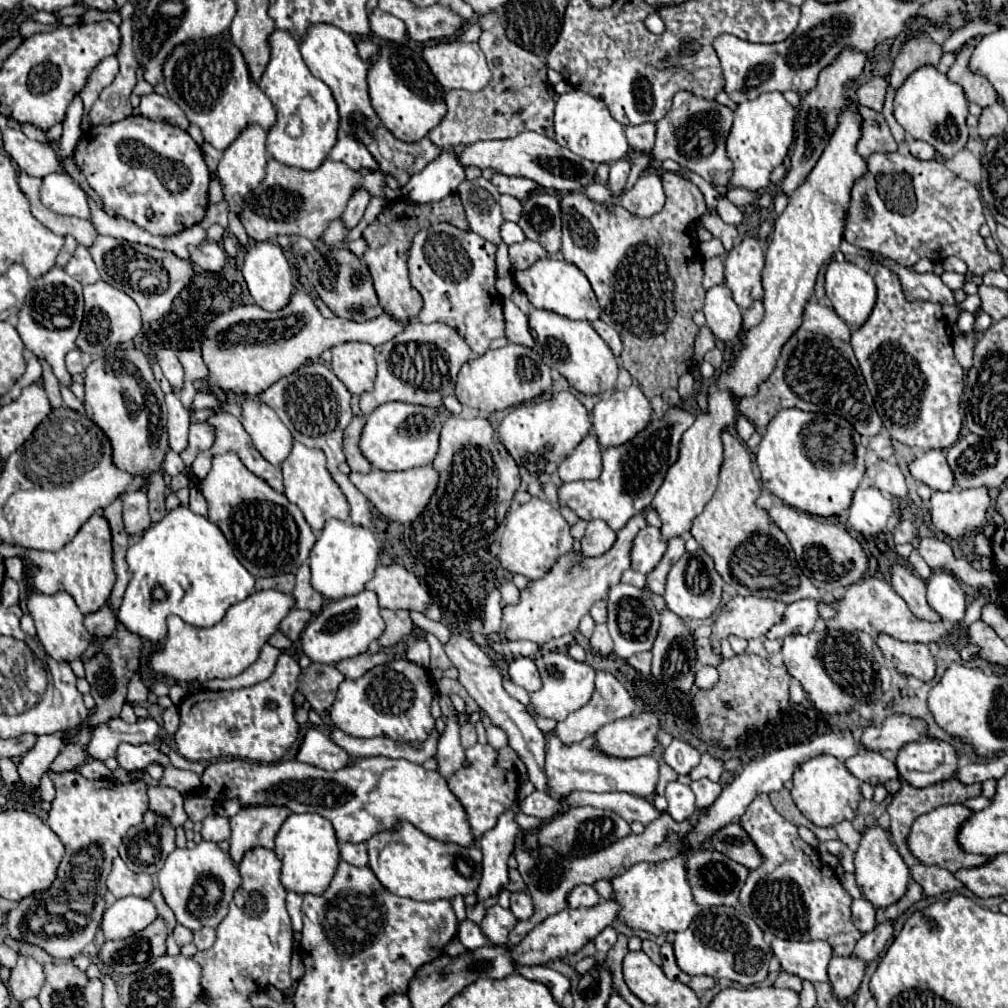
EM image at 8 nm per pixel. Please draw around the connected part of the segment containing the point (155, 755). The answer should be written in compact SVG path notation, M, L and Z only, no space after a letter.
M122 743L118 747L118 755L116 755L120 767L124 767L126 771L136 771L136 769L146 769L150 763L158 763L162 767L170 765L170 759L166 755L162 755L154 745L128 745Z

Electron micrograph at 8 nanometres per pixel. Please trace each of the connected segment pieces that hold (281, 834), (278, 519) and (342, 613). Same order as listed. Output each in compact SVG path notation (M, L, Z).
M292 813L276 835L274 853L282 861L282 885L288 891L306 895L306 893L324 893L336 873L340 853L338 839L332 823L318 813Z
M234 451L212 457L212 469L202 479L200 491L208 503L208 521L218 525L238 561L254 577L272 577L280 569L294 573L308 559L316 537L302 511L248 471Z
M362 591L352 597L330 601L320 613L312 617L300 635L300 647L316 663L338 663L342 659L356 657L368 651L368 645L378 639L384 631L384 621L380 617L380 607L372 591Z

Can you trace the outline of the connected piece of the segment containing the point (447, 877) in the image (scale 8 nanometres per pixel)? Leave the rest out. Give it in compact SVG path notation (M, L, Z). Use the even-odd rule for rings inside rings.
M400 821L396 831L378 831L366 841L368 855L370 855L370 867L374 875L380 879L380 883L398 897L410 897L418 901L436 901L436 899L452 899L456 895L468 895L474 893L480 885L482 875L482 853L478 847L462 847L456 843L442 843L428 835L424 835L420 829L410 825L408 821Z

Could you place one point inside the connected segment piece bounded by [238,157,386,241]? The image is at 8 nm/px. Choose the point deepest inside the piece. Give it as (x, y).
(290, 201)

